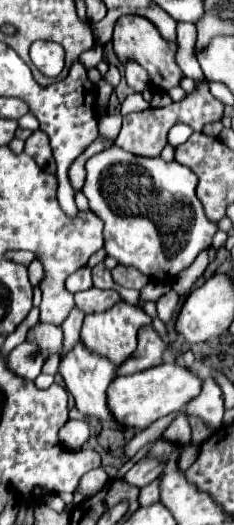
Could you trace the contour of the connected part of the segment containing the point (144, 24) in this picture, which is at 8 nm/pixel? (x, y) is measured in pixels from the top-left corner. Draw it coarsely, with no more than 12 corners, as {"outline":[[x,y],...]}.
{"outline":[[143,16],[115,24],[121,64],[137,62],[153,92],[183,80],[177,42],[165,42]]}

